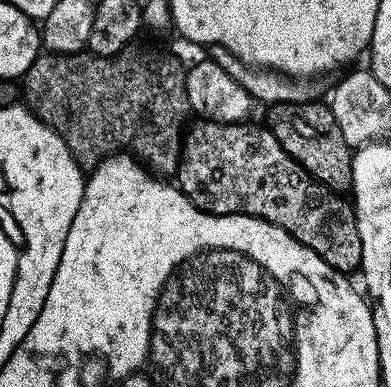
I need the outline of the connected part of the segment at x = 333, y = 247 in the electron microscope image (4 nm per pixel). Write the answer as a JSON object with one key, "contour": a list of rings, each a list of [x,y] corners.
{"contour":[[[197,121],[197,123],[188,128],[183,136],[181,145],[181,160],[177,166],[175,176],[176,186],[181,188],[181,192],[191,200],[200,211],[207,211],[210,215],[254,215],[257,219],[265,219],[269,223],[274,223],[277,227],[282,227],[287,233],[291,233],[291,237],[295,237],[303,245],[307,245],[307,249],[311,249],[315,253],[319,253],[319,257],[323,257],[323,261],[327,261],[327,265],[331,265],[336,271],[344,271],[353,273],[361,266],[361,258],[363,257],[363,245],[359,241],[359,229],[357,228],[357,213],[353,210],[352,202],[348,198],[342,197],[336,191],[330,191],[323,183],[317,182],[303,168],[289,156],[283,149],[283,145],[279,145],[279,141],[275,141],[275,137],[270,133],[268,126],[261,125],[256,127],[252,121],[244,121],[238,123],[221,123],[214,121]]]}

